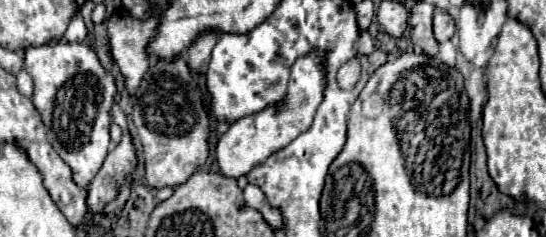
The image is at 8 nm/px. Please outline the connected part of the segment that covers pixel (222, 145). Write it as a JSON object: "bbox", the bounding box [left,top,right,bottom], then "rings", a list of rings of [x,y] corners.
{"bbox":[217,49,327,177],"rings":[[[311,49],[307,55],[299,57],[291,67],[291,79],[285,97],[279,103],[271,103],[259,113],[237,119],[229,131],[217,143],[217,163],[221,173],[227,177],[247,175],[253,167],[265,163],[267,157],[287,147],[299,133],[307,131],[317,107],[323,101],[327,79],[325,79],[325,53],[321,49]]]}

